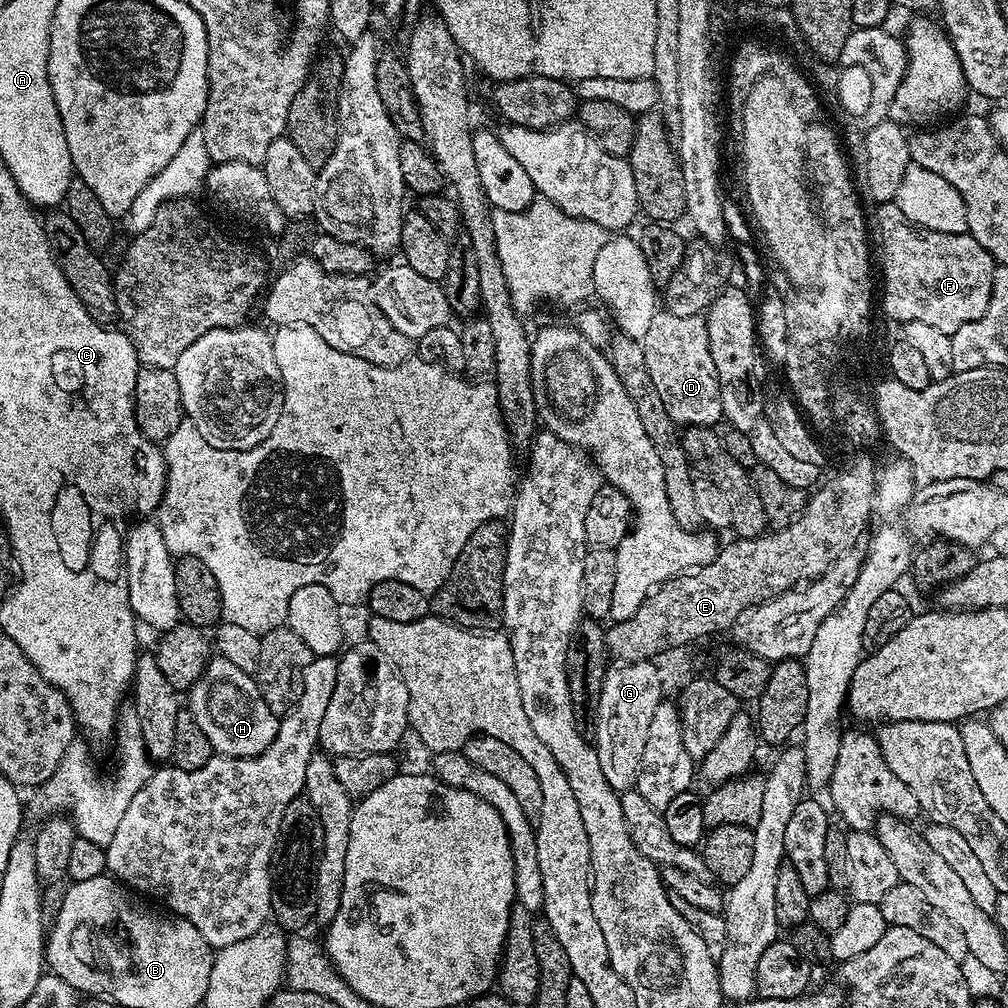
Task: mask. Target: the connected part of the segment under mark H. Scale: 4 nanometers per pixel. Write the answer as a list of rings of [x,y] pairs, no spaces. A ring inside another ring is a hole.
[[[218,654],[209,659],[203,676],[187,689],[186,708],[192,713],[194,722],[198,722],[202,734],[210,738],[213,753],[222,756],[260,756],[262,750],[274,742],[274,734],[278,734],[280,720],[277,713],[266,706],[255,675],[238,670],[238,666],[226,662],[226,658]]]

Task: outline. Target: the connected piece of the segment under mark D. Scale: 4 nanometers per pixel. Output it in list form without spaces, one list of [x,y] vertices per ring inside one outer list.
[[[658,310],[654,318],[650,318],[642,345],[651,381],[677,426],[711,428],[721,423],[724,415],[722,394],[718,370],[714,370],[714,358],[710,355],[708,325],[703,315],[678,318],[678,314]]]

